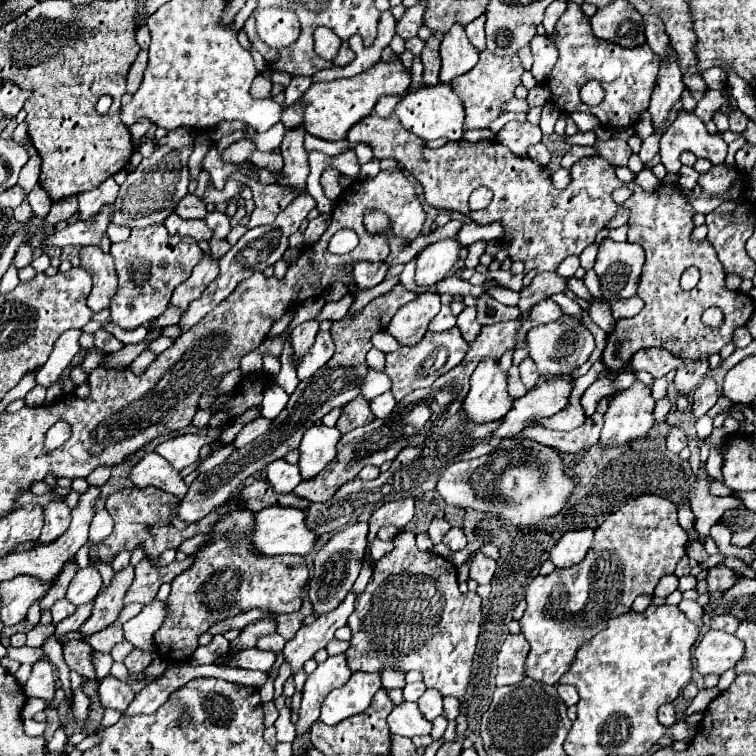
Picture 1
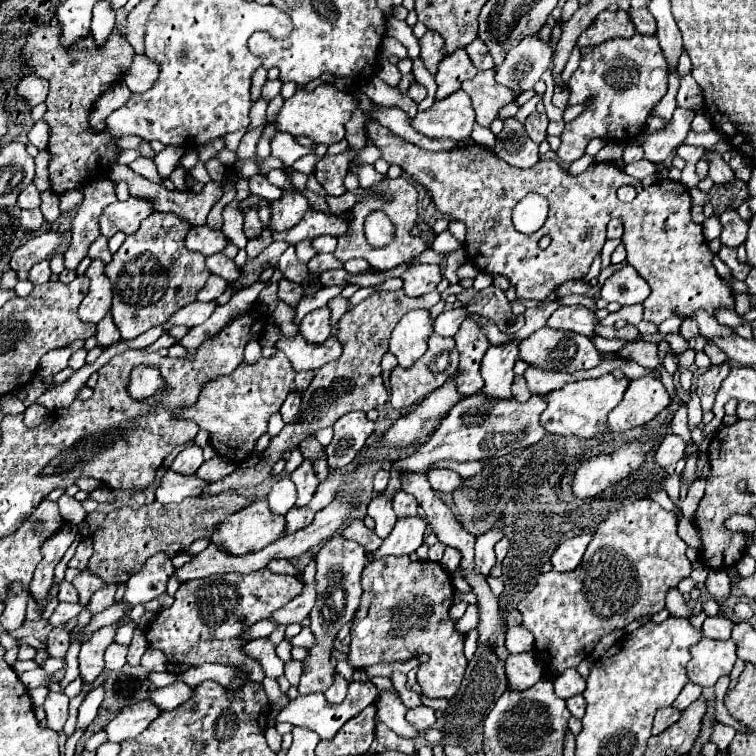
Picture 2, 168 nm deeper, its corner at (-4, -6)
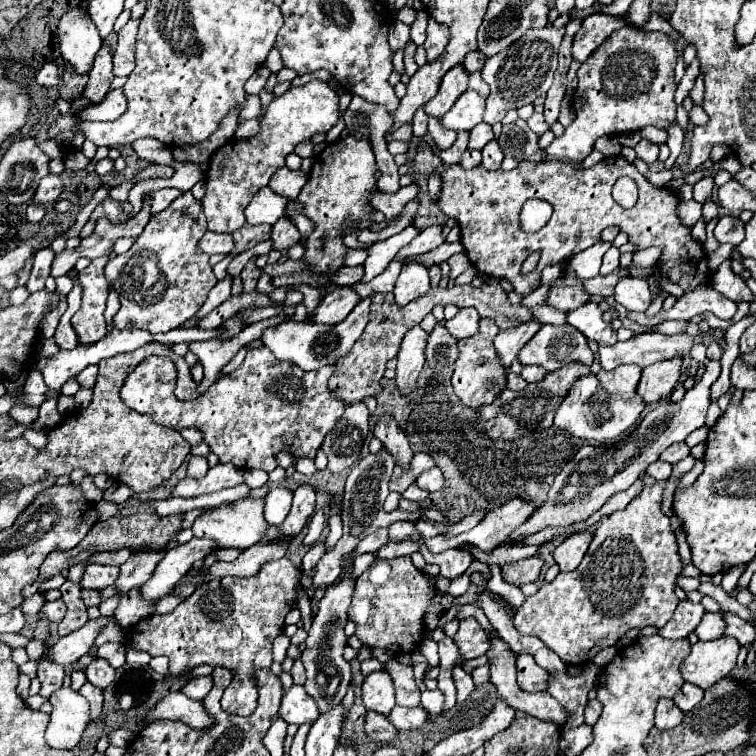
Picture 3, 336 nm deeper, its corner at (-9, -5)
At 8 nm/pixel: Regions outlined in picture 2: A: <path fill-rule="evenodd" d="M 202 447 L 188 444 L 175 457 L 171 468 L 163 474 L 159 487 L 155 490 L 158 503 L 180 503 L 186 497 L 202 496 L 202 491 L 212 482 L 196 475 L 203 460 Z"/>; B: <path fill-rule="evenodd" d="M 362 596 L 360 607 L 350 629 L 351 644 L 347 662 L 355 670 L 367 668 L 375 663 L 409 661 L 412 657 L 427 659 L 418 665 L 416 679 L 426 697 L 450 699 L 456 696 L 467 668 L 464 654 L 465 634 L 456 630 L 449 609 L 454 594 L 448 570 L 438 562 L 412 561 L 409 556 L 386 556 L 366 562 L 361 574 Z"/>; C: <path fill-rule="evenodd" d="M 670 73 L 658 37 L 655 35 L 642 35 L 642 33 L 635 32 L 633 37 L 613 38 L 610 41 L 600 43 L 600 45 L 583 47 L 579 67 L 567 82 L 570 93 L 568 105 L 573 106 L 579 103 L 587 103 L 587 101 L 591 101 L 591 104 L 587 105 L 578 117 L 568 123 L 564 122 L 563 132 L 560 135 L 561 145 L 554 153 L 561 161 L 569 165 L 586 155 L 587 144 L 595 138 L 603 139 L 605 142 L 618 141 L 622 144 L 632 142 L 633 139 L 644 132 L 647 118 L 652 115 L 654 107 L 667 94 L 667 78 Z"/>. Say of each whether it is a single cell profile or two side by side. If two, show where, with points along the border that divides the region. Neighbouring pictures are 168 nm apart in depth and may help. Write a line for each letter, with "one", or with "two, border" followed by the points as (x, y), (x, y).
A: two, border (170, 469), (185, 475), (195, 474)
B: one
C: one

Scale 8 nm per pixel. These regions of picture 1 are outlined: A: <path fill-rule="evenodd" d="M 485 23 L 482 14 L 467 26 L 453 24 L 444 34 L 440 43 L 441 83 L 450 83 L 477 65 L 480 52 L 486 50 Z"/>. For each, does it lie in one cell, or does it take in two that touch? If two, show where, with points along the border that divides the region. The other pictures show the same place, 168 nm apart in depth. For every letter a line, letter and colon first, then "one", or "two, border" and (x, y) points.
A: two, border (465, 26), (464, 31), (468, 40), (479, 52)

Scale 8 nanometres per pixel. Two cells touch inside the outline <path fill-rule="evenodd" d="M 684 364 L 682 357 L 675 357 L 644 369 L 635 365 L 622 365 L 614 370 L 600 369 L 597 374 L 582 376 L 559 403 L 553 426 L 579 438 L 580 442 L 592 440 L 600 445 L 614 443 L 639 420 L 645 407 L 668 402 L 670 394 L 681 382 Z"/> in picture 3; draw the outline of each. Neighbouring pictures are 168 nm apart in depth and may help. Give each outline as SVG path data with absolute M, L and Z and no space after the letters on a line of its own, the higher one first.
M675 357L642 369L636 394L642 400L643 406L651 407L668 402L670 394L681 382L681 369L684 364L682 357Z
M622 365L614 370L600 369L597 374L580 377L559 403L553 426L579 438L580 442L592 440L600 445L614 443L639 420L645 409L636 394L641 372L642 369L635 365Z

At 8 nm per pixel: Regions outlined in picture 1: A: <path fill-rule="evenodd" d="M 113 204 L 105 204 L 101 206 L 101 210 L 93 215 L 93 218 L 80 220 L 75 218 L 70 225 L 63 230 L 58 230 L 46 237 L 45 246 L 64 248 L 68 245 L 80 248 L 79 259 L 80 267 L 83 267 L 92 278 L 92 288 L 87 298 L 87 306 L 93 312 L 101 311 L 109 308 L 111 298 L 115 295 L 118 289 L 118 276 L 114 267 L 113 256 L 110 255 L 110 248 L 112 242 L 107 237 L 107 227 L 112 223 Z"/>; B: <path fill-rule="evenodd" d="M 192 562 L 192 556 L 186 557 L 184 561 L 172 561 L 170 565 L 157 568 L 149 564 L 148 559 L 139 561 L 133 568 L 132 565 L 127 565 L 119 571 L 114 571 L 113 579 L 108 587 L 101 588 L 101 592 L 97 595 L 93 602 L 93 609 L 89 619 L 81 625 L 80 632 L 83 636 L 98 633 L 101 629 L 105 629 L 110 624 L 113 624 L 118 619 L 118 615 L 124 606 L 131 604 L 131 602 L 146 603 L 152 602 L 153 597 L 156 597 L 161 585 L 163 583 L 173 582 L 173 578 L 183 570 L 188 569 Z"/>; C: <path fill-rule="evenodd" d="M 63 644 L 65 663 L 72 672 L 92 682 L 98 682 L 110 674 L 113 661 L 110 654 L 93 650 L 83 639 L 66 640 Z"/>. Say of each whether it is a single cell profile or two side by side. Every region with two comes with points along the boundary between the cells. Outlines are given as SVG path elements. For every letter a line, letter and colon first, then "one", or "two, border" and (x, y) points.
A: two, border (80, 248), (83, 245), (95, 245), (109, 252)
B: two, border (134, 568), (133, 579), (121, 599), (123, 606)
C: two, border (94, 650), (92, 652), (92, 664), (98, 680)

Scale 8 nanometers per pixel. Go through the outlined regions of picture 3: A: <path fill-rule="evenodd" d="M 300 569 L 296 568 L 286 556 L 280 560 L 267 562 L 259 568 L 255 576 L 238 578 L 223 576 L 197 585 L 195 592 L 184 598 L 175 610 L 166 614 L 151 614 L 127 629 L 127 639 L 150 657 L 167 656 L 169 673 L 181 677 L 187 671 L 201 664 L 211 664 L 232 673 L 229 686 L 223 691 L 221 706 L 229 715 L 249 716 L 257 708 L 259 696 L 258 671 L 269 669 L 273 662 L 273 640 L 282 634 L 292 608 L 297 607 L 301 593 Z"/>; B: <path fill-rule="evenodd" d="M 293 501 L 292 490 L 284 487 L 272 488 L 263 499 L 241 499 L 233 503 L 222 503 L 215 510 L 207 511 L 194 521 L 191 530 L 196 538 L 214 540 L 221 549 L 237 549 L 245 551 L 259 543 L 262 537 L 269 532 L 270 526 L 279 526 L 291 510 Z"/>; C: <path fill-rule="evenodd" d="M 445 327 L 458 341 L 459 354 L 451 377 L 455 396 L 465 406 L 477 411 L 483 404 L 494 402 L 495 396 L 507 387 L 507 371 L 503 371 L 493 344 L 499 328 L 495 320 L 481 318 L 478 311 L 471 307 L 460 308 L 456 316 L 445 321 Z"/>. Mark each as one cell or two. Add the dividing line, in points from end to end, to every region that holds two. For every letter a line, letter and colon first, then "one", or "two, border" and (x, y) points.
A: one
B: two, border (263, 499), (264, 516), (271, 525)
C: two, border (481, 318), (478, 321), (476, 331), (468, 337), (457, 340)

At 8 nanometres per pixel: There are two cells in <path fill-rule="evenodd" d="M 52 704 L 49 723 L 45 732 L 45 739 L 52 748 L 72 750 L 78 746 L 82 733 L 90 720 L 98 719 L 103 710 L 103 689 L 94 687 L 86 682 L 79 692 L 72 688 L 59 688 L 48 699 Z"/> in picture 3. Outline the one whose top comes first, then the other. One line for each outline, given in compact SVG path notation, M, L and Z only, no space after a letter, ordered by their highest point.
M86 682L80 688L79 693L89 704L90 719L98 719L103 710L103 689L94 687L89 682Z
M59 688L48 699L52 704L45 739L52 748L72 750L90 723L89 704L72 688Z

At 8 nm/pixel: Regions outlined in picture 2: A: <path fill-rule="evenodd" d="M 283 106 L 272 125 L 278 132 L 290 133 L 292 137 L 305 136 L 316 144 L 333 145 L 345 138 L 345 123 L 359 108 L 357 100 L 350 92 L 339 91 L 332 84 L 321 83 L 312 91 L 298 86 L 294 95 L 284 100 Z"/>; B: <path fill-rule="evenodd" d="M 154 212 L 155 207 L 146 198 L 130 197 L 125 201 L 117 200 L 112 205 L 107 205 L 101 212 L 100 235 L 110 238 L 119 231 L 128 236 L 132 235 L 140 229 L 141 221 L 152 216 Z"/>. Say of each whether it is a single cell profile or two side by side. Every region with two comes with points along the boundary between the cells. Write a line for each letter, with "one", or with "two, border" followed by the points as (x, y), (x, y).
A: one
B: one

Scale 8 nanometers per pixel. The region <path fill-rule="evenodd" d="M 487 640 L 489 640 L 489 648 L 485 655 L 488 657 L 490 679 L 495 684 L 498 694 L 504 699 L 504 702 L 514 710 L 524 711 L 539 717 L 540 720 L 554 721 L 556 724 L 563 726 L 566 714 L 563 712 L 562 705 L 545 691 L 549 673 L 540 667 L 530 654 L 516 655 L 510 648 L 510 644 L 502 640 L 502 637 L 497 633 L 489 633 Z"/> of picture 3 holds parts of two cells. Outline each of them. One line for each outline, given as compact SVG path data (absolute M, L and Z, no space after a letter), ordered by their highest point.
M495 632L489 633L487 640L489 640L489 648L485 655L488 657L490 679L495 684L498 694L504 699L504 702L514 708L514 710L524 711L539 717L540 720L554 721L556 724L563 726L566 714L563 712L562 705L551 694L548 694L547 691L527 692L519 687L516 668L517 655L510 648L510 644L502 640L502 637Z
M530 654L517 655L517 682L527 692L545 691L549 673Z

